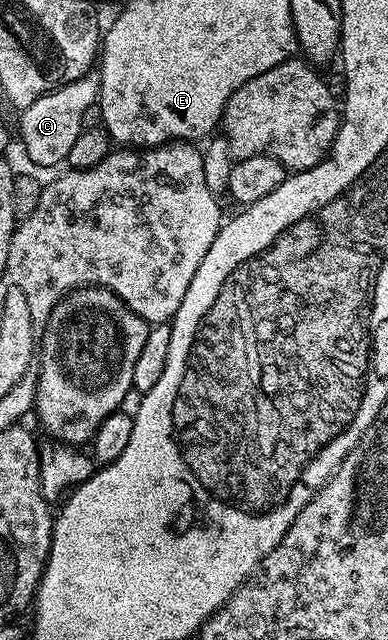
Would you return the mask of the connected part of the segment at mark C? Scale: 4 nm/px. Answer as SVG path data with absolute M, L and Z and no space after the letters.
M99 74L83 75L78 81L64 83L54 91L48 91L34 101L34 105L23 108L20 115L20 139L24 142L24 151L32 163L40 167L56 167L63 164L67 154L73 148L74 141L82 132L82 113L100 98Z

